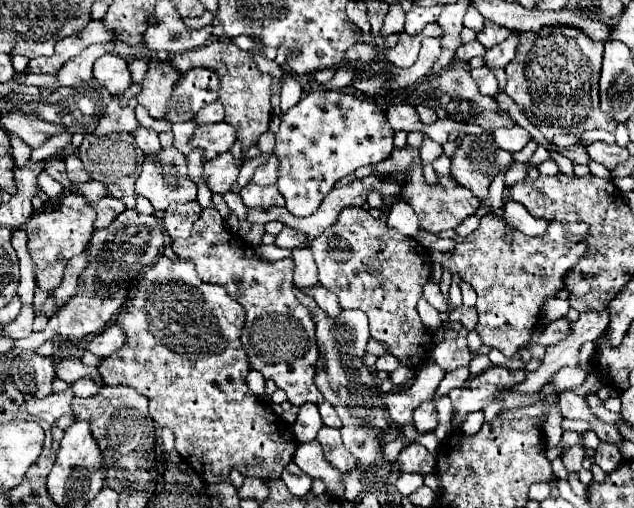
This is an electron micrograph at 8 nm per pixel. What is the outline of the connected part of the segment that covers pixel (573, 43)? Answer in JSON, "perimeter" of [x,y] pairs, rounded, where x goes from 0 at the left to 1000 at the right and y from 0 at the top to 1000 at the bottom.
{"perimeter":[[[896,49],[855,53],[849,65],[820,65],[814,112],[798,128],[801,163],[795,179],[864,278],[883,262],[883,242],[899,242],[896,250],[905,262],[927,258],[924,250],[972,250],[972,238],[946,219],[943,156],[950,96],[953,85],[937,85],[915,57]]]}

